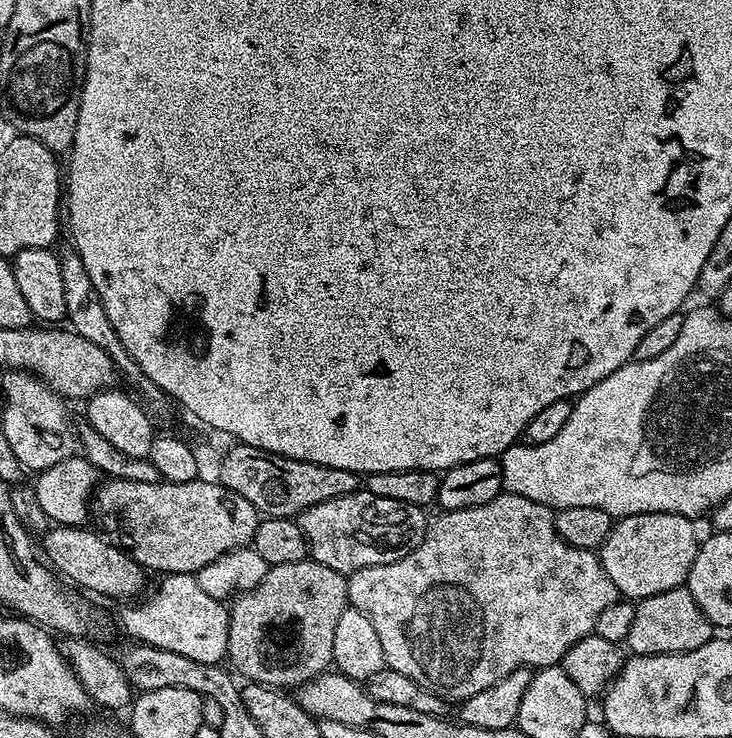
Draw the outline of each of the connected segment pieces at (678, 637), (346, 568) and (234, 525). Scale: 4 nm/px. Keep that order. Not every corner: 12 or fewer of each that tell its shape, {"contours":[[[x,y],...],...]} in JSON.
{"contours":[[[687,587],[636,604],[634,656],[689,652],[714,625]],[[366,490],[300,513],[335,572],[401,560],[430,527],[418,504]],[[215,479],[101,483],[95,527],[149,573],[195,574],[262,516]]]}

